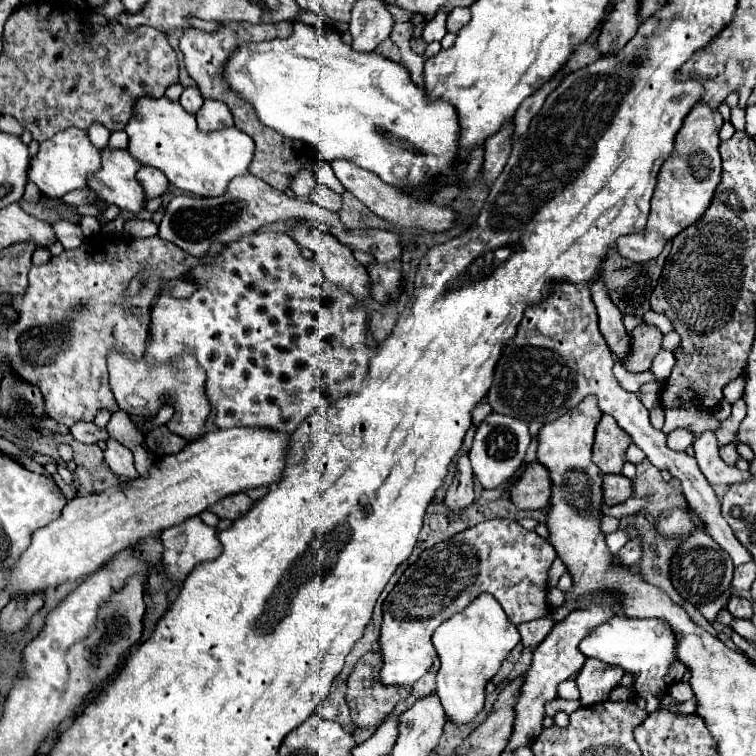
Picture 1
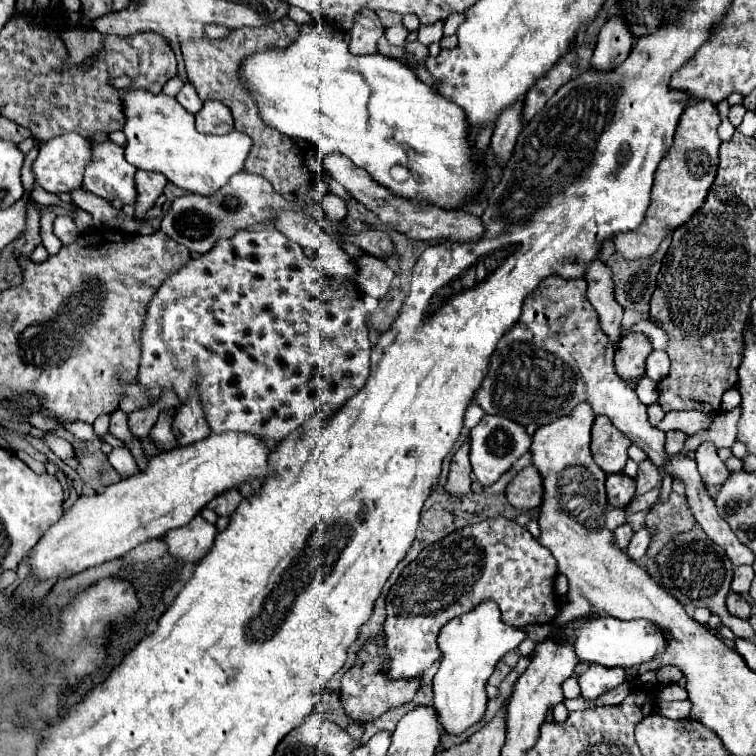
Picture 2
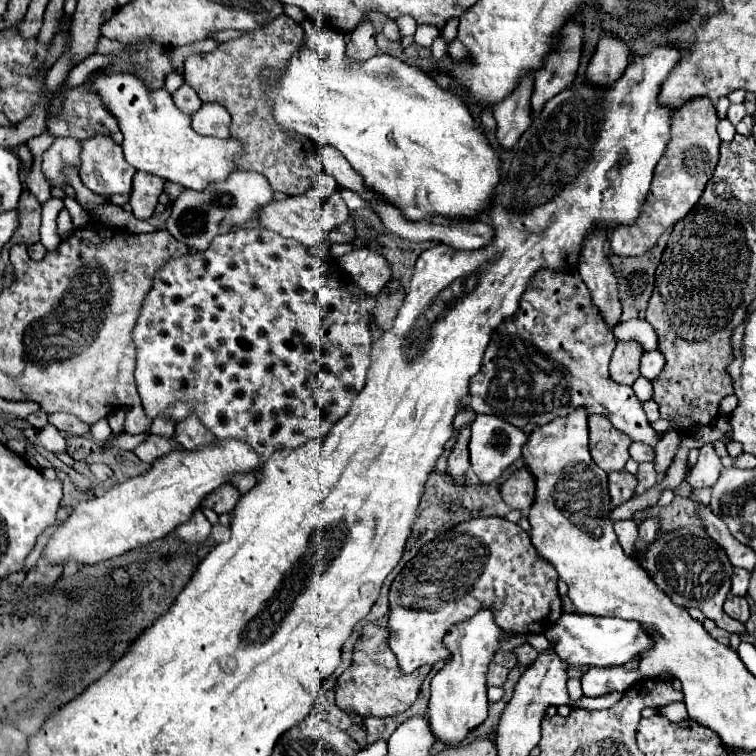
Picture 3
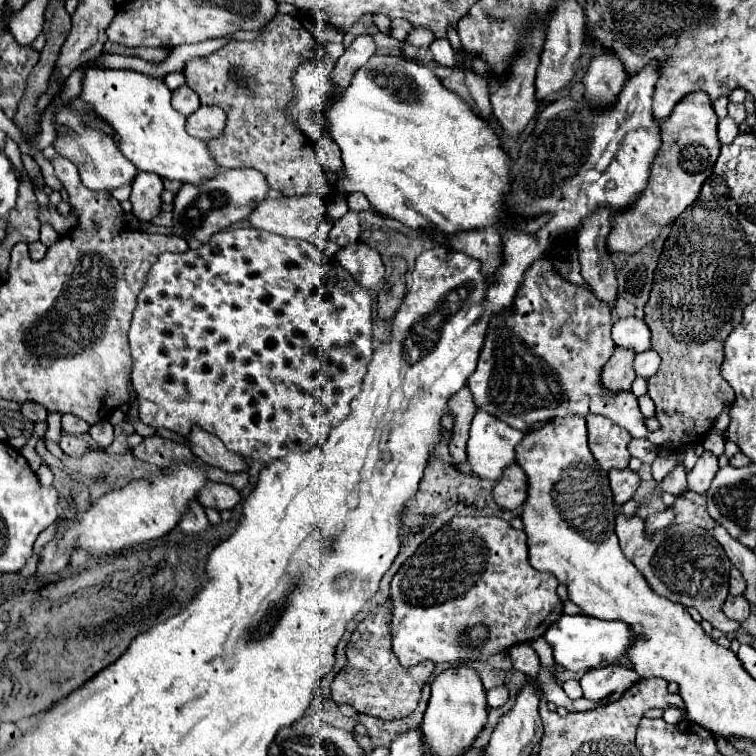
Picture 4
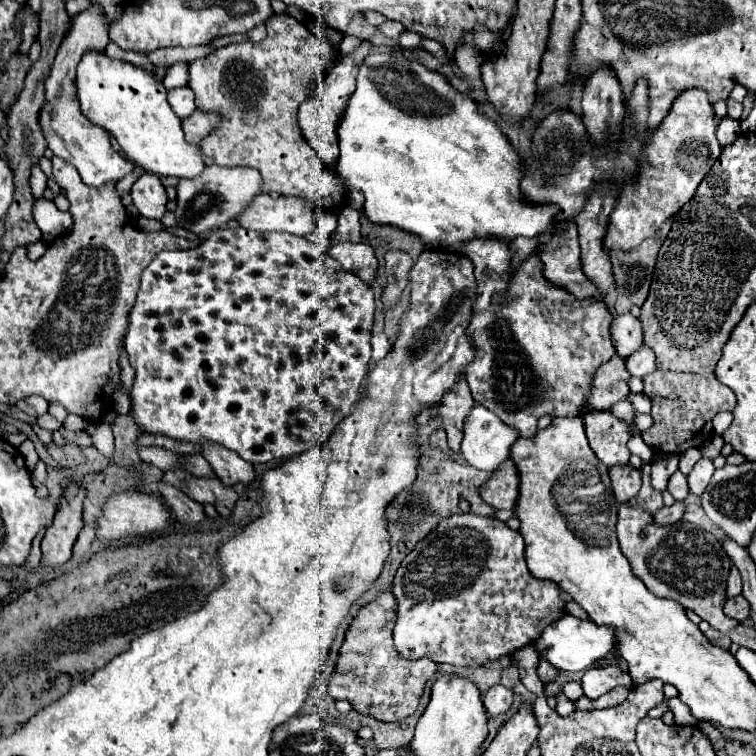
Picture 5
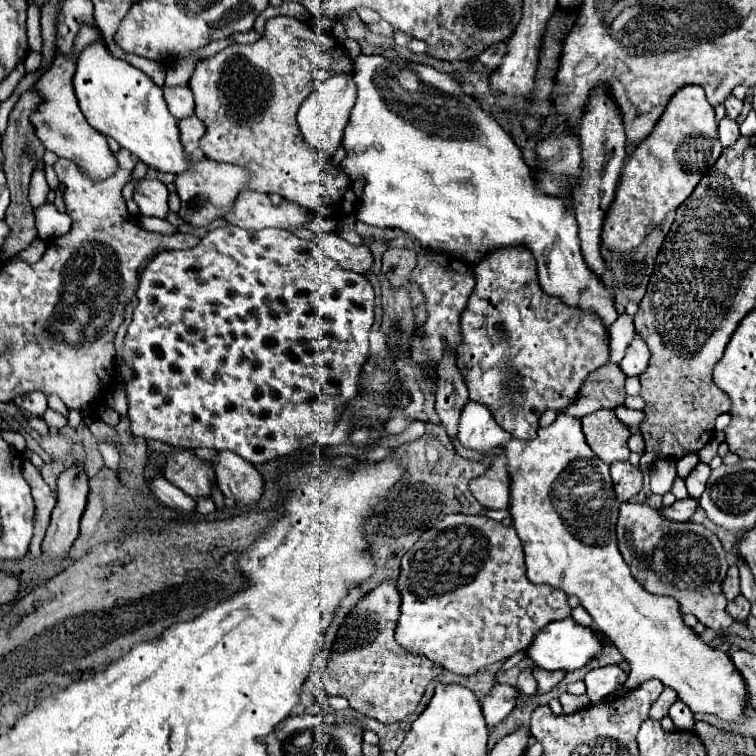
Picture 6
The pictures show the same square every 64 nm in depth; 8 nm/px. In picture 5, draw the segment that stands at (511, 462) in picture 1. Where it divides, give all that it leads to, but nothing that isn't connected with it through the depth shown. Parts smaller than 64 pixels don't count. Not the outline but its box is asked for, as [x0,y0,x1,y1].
[462,406,518,476]

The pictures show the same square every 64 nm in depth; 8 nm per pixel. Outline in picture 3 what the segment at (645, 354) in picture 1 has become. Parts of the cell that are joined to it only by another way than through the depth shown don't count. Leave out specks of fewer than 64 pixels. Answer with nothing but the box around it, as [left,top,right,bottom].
[610,340,644,386]

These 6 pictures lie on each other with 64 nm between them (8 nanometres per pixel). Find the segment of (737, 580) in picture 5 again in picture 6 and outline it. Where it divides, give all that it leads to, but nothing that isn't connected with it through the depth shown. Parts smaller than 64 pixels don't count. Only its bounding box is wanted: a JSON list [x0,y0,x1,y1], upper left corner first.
[722,564,740,600]

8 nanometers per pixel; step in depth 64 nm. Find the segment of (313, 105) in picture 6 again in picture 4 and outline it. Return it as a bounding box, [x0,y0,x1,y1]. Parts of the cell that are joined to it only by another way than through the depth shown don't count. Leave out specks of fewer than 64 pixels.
[316,34,376,176]

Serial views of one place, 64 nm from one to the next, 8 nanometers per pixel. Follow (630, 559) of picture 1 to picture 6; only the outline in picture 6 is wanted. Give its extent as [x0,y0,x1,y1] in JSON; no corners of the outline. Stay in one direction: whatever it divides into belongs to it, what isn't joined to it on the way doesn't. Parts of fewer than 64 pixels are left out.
[660,498,698,522]

